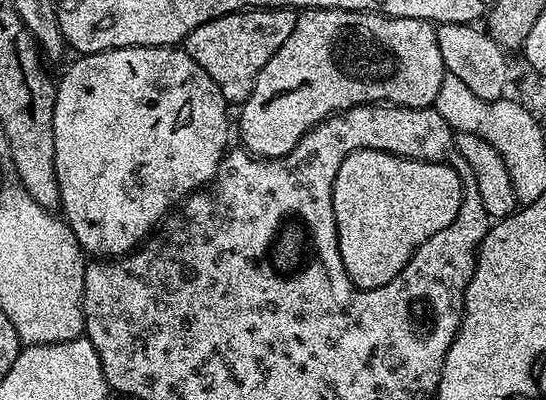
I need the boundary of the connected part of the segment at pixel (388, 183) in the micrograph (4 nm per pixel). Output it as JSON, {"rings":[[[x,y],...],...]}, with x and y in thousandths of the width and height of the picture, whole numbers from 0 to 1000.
{"rings":[[[656,373],[632,393],[625,408],[625,418],[619,420],[617,438],[612,443],[606,495],[610,498],[614,565],[619,578],[621,635],[625,638],[626,663],[641,693],[641,703],[654,723],[687,725],[709,715],[744,668],[747,655],[753,653],[753,643],[764,618],[780,598],[797,588],[800,578],[826,565],[842,533],[844,508],[848,505],[848,453],[837,438],[833,423],[821,405],[778,403],[764,393],[762,398],[753,398],[738,390],[731,383],[701,380],[696,373]]]}

